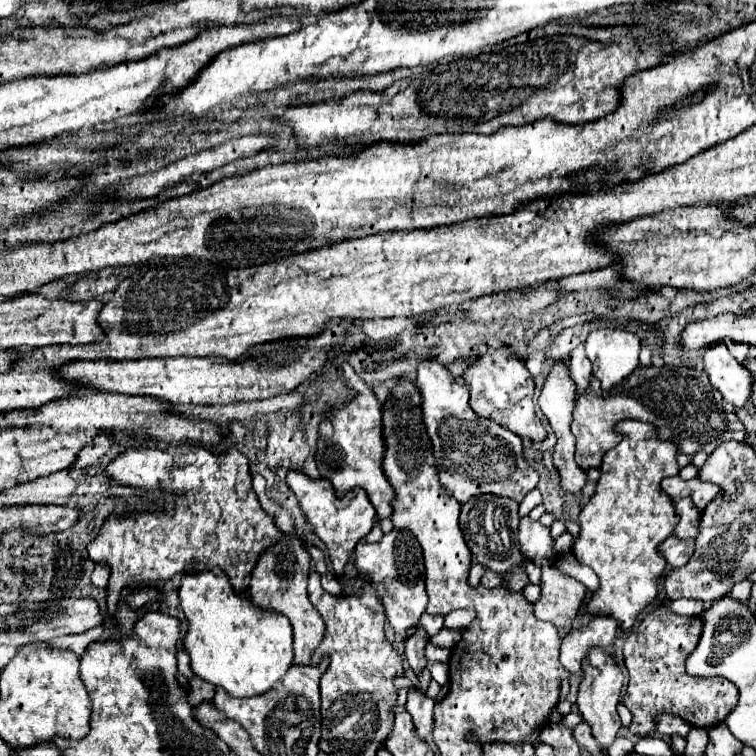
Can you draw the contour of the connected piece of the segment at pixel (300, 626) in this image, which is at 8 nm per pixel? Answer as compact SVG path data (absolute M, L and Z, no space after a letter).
M288 534L288 536L282 536L282 540L274 548L270 548L270 552L264 552L260 556L248 588L248 594L250 594L250 600L254 600L252 602L254 606L268 612L284 614L290 620L294 628L294 664L296 666L310 664L312 654L324 640L324 632L326 632L322 616L318 616L316 608L310 604L310 598L308 598L306 586L308 586L310 570L312 570L310 554L306 552L306 548L296 536Z

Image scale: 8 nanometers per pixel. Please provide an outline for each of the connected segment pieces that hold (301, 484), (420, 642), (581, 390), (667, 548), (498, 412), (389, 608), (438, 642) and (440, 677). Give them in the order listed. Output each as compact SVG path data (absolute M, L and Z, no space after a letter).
M288 472L286 484L290 492L298 498L300 510L306 516L306 520L312 524L314 534L326 544L330 554L330 566L334 572L344 572L344 566L354 550L354 546L372 530L376 512L370 504L366 492L362 488L354 488L344 498L338 498L334 488L328 486L328 480L310 480L302 472Z
M422 628L406 640L406 660L416 676L426 668L426 660L424 660L424 646L426 644L428 644L428 636Z
M580 344L576 350L572 350L568 368L570 368L570 378L576 384L576 398L578 398L588 392L590 378L592 378L592 364L590 364L590 360L586 360L584 344Z
M670 536L658 546L658 552L666 558L670 568L680 568L690 560L694 552L694 540L678 540L676 536Z
M504 348L482 350L476 364L466 370L464 378L470 384L470 406L478 416L490 418L532 442L542 442L548 436L534 410L534 380L518 356L510 356Z
M394 528L390 534L384 534L384 538L380 542L374 542L374 544L360 542L354 552L356 552L354 566L364 576L362 584L376 586L380 600L386 608L386 618L388 618L392 630L396 634L400 634L402 638L406 638L408 636L406 630L416 626L416 622L420 620L420 614L424 612L426 602L428 602L426 588L424 588L422 548L420 548L418 540L414 538L412 532Z
M442 628L436 636L430 638L430 642L434 646L440 646L440 648L454 648L454 644L458 642L458 636L462 634L462 630L448 630L448 628Z
M429 663L427 668L432 678L440 685L440 687L448 684L448 664L447 663Z

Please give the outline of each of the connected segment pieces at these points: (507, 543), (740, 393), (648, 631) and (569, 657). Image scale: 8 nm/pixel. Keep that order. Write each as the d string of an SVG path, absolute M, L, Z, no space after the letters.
M482 494L482 496L474 496L474 500L468 500L466 504L462 504L462 512L460 512L460 528L464 534L464 540L474 556L474 562L484 564L488 570L494 570L498 574L506 574L510 572L516 564L526 564L526 574L530 578L532 584L540 584L540 572L542 568L534 566L530 560L524 560L522 556L514 556L518 554L518 502L504 498L504 496L494 496L494 494Z
M724 344L712 346L702 358L704 370L710 376L714 388L718 388L726 402L734 404L734 408L742 408L748 404L752 396L752 372L740 364Z
M658 606L648 612L636 632L628 634L624 642L624 664L630 680L622 702L632 712L632 724L628 726L632 734L648 736L656 732L656 718L662 714L680 716L698 728L710 728L712 724L720 724L734 708L734 702L738 702L738 688L730 680L720 676L690 676L684 668L684 662L698 646L700 636L702 618L674 614L668 606Z
M594 618L590 624L582 628L570 628L566 638L562 640L560 664L568 672L582 672L582 660L590 652L590 648L602 648L611 655L614 653L613 640L618 626L610 618Z

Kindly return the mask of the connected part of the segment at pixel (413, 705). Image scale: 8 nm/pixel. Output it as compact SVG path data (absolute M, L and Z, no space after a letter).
M410 688L406 710L412 714L412 722L418 736L426 740L434 732L434 700L430 700L426 694L418 696L418 692Z

